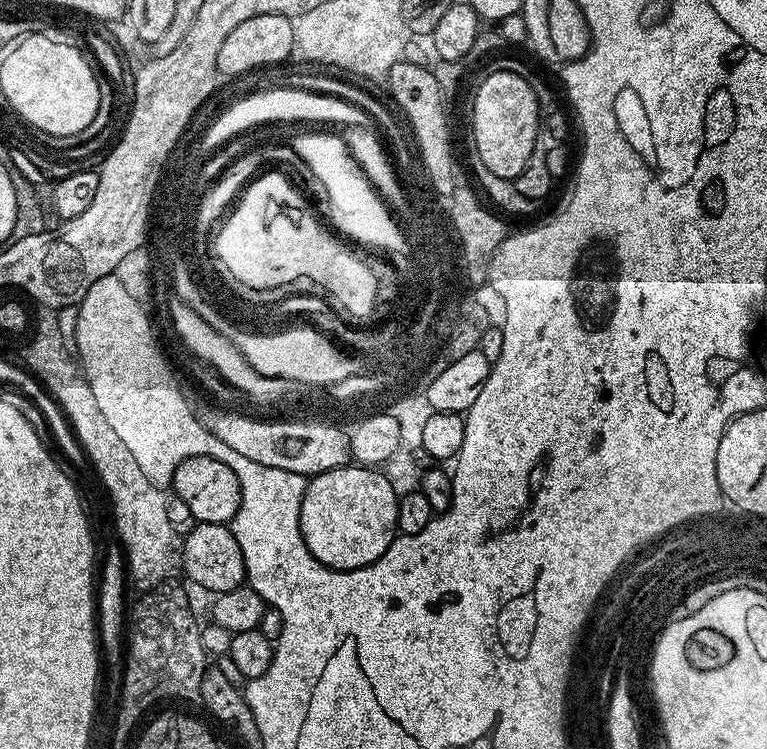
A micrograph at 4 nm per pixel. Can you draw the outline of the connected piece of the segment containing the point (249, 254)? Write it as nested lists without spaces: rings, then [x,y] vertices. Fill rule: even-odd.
[[[279,171],[266,172],[257,175],[243,189],[239,197],[240,212],[232,216],[232,224],[228,224],[228,228],[224,228],[224,236],[220,236],[220,256],[224,256],[228,268],[232,268],[232,272],[236,272],[236,276],[240,276],[240,280],[245,280],[248,284],[269,284],[281,289],[280,280],[286,280],[289,285],[294,284],[292,276],[305,275],[320,280],[318,288],[321,291],[328,291],[356,319],[356,322],[363,322],[368,307],[372,305],[373,293],[370,269],[366,262],[357,253],[355,256],[339,235],[331,231],[328,233],[320,225],[319,218],[315,216],[317,213],[311,207],[303,208],[304,200],[306,201],[305,193],[287,175]]]

